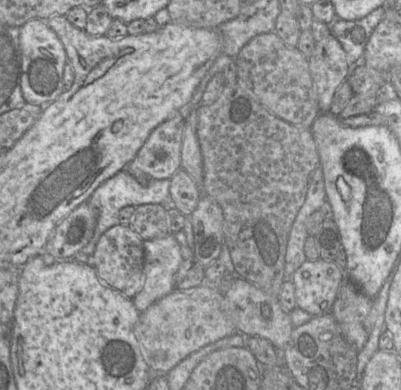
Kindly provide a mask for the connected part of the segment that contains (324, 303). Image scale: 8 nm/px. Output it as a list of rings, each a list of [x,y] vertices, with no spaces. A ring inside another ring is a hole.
[[[320,258],[314,261],[306,260],[290,278],[294,285],[296,307],[309,313],[312,317],[331,314],[344,276],[345,273],[334,261],[326,261]],[[304,271],[309,273],[308,278],[303,277]]]

